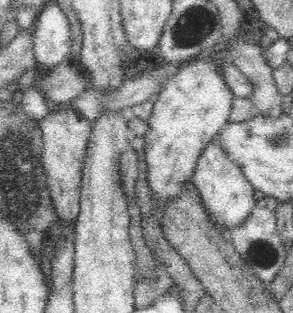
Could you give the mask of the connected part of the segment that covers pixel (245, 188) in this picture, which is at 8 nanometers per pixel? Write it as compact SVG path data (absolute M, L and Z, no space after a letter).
M214 138L208 146L204 147L200 158L197 160L192 184L197 189L203 208L211 217L213 224L226 235L227 230L234 230L240 224L248 220L252 214L256 201L254 200L254 190L249 184L249 180L240 172L240 167L226 155L218 138Z

